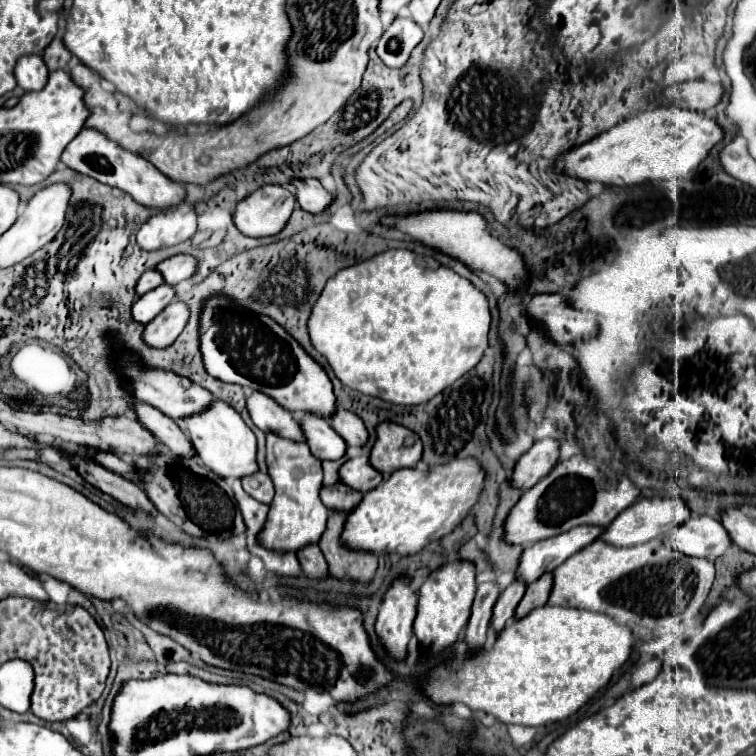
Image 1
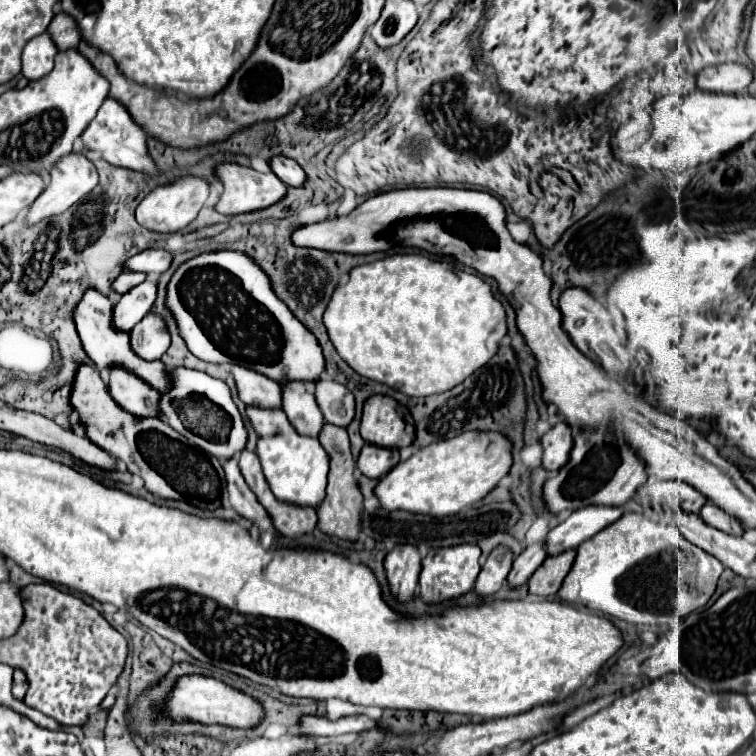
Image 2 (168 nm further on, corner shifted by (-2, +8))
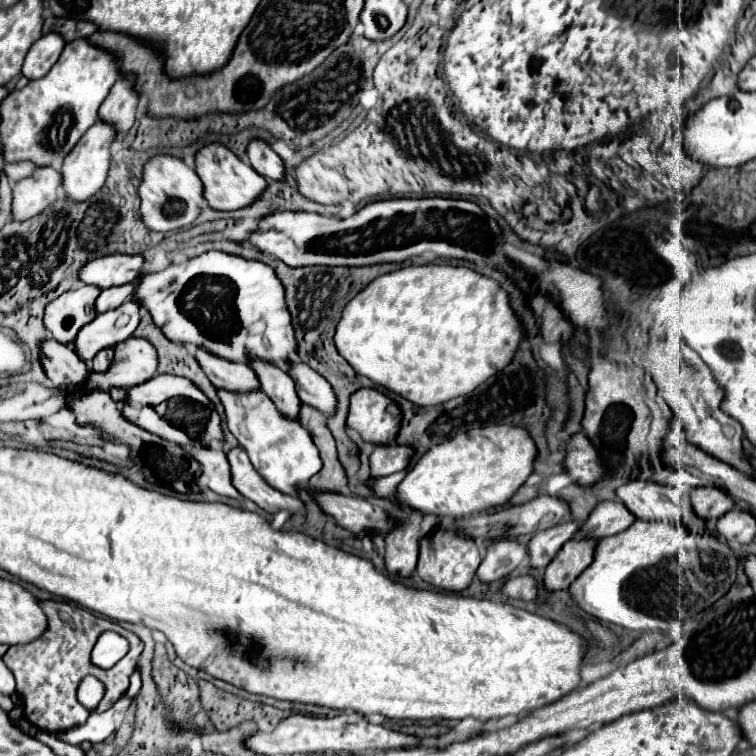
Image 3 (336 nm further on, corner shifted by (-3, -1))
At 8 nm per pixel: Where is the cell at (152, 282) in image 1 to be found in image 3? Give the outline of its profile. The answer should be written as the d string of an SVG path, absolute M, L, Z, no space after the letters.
M131 283L119 285L119 287L111 287L111 289L103 289L99 299L95 301L97 313L105 313L105 311L111 311L115 307L121 307L125 301L131 299L133 291L135 291L135 285L131 285Z

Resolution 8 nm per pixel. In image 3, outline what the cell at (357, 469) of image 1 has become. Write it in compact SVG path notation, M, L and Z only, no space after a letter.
M397 443L375 447L375 451L369 457L371 477L379 479L385 475L403 471L409 465L413 453L415 453L415 449L407 449L407 445L397 445Z

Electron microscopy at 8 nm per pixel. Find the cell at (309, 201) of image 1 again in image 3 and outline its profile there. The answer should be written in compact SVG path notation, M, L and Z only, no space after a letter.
M251 139L247 145L247 157L259 175L275 181L283 179L283 161L265 141Z

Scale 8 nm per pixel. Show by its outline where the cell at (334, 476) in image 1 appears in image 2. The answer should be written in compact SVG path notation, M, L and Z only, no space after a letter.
M324 424L320 436L318 436L322 448L330 456L330 474L328 474L328 486L326 486L326 498L318 506L318 528L324 534L348 540L348 542L358 542L360 532L362 532L362 512L364 512L364 496L356 484L354 478L354 456L350 452L350 440L346 428L338 428L332 424Z

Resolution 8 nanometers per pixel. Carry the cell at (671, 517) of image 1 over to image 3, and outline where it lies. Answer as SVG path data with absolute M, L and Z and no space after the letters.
M695 487L689 493L691 497L691 505L693 511L701 517L701 519L711 519L717 521L719 517L723 517L723 513L727 513L729 509L735 507L735 501L731 497L727 497L727 493L723 493L723 489L715 489L715 487Z

